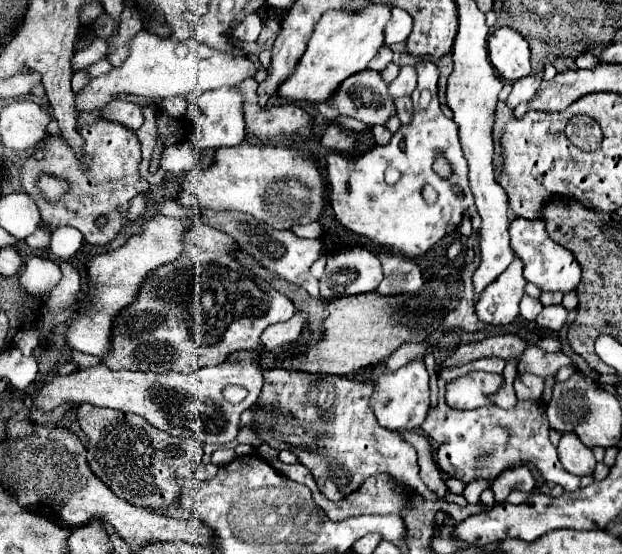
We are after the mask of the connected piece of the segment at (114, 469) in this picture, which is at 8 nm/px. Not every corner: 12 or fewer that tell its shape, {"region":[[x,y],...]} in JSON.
{"region":[[80,405],[92,473],[136,507],[180,497],[202,443],[134,413]]}

